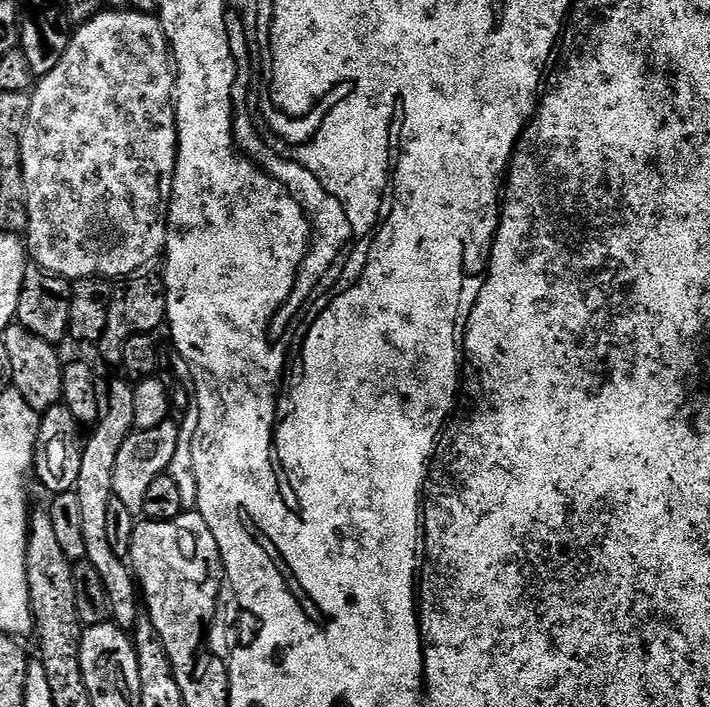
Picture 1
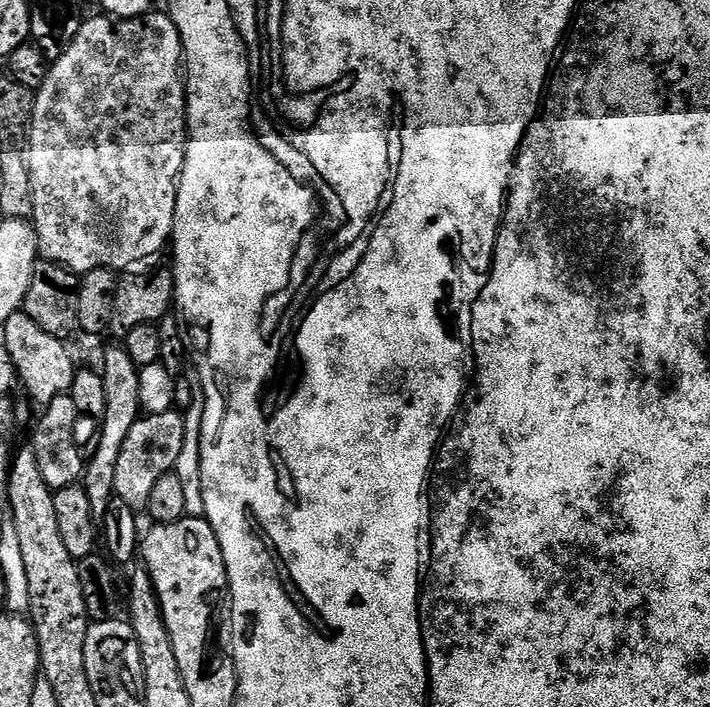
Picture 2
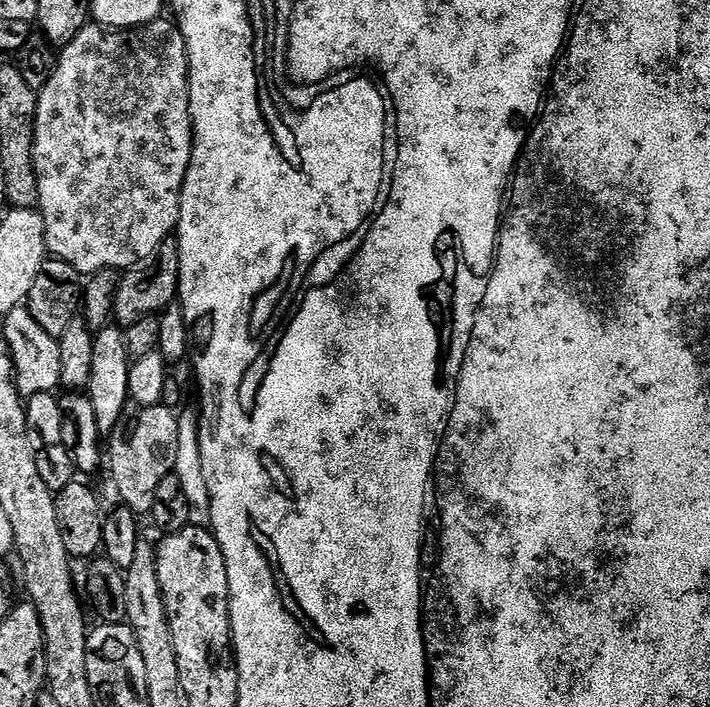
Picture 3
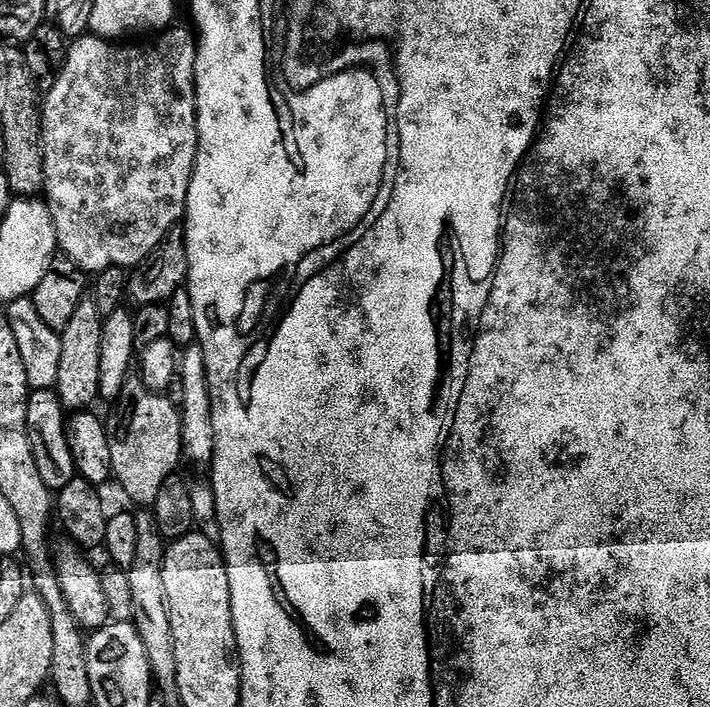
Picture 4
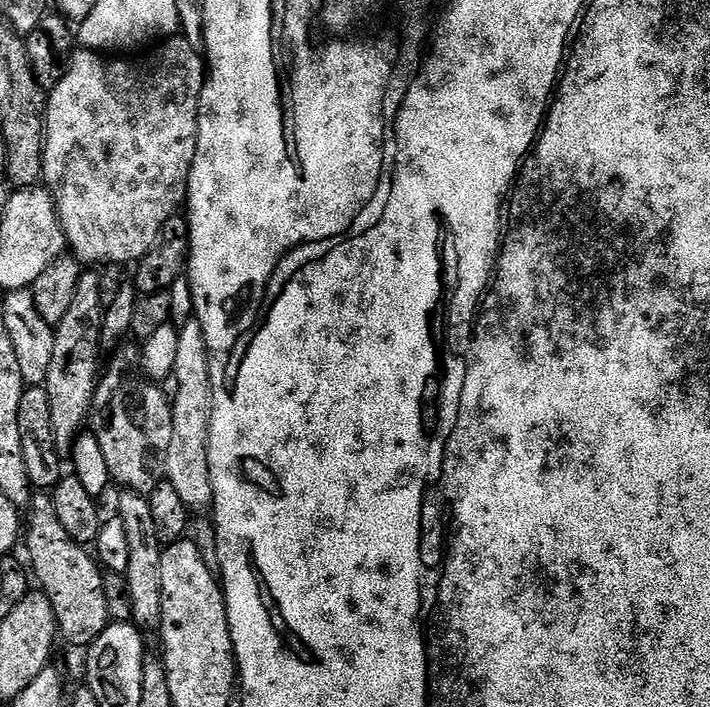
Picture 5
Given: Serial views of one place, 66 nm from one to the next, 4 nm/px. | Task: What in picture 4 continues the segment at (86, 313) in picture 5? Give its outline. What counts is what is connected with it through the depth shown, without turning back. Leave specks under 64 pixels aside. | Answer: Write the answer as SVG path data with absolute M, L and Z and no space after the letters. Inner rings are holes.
M91 298L78 302L78 310L74 310L74 318L66 322L60 333L62 358L58 358L58 378L54 389L56 397L68 410L88 410L100 396L100 358L102 352L101 314Z

